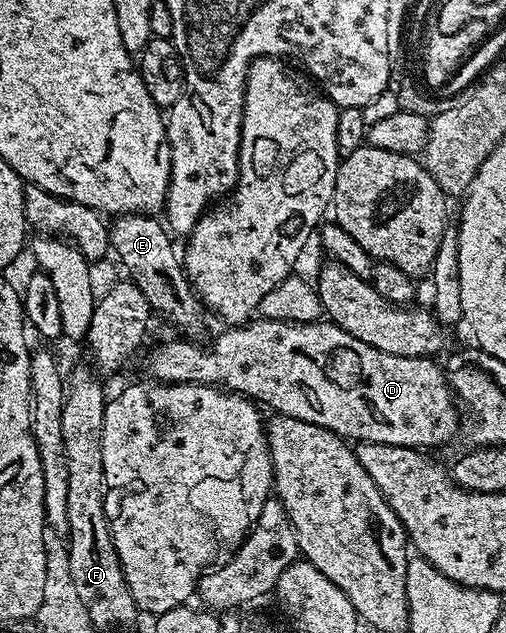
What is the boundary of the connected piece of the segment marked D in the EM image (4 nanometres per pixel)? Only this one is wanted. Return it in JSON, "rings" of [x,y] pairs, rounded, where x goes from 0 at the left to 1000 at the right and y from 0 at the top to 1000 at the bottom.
{"rings":[[[500,504],[441,523],[429,529],[419,551],[379,545],[387,542],[372,536],[346,536],[312,547],[300,558],[298,600],[328,608],[387,605],[441,611],[516,641],[532,640],[540,654],[621,668],[696,700],[763,700],[846,712],[852,703],[877,703],[899,684],[903,689],[905,635],[868,569],[747,555],[646,504],[613,510]]]}

